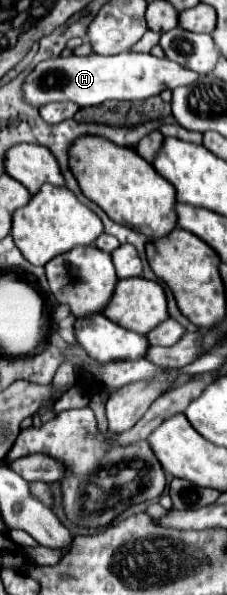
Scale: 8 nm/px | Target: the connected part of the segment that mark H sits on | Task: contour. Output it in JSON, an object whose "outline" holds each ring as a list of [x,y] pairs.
{"outline":[[[125,51],[119,55],[103,57],[103,55],[89,55],[89,57],[57,57],[49,61],[41,61],[25,79],[23,91],[25,101],[41,107],[51,101],[73,101],[79,107],[99,105],[109,99],[117,101],[143,101],[153,95],[159,95],[165,89],[175,89],[181,85],[189,85],[199,75],[169,61],[157,59],[151,53],[135,53]]]}

